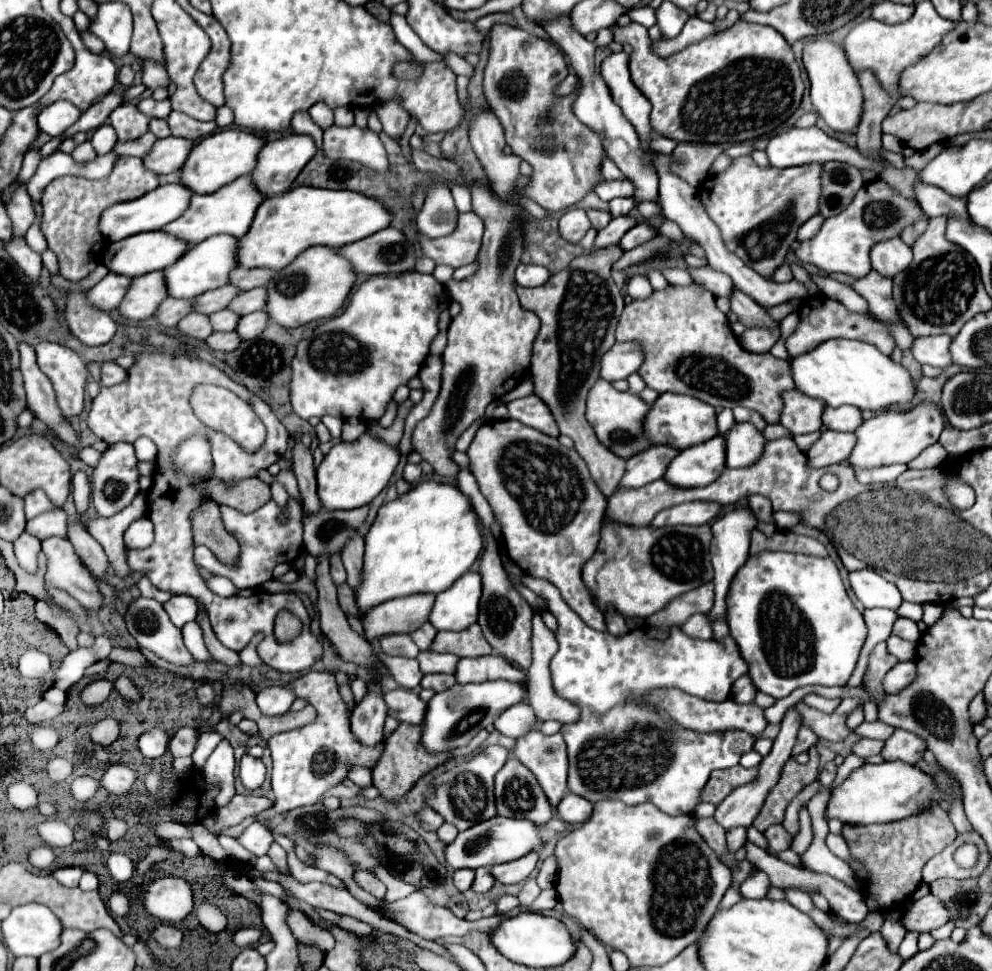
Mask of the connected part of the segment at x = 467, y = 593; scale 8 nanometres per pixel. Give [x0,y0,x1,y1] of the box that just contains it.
[430,572,482,630]

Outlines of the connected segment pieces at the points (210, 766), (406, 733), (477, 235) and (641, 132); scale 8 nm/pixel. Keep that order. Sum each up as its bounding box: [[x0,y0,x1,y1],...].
[[206,740,236,808],[372,722,446,802],[420,214,482,268],[600,52,652,142]]

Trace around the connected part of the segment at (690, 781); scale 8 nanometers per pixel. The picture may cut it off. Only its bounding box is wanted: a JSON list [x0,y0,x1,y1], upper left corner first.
[520,574,756,816]

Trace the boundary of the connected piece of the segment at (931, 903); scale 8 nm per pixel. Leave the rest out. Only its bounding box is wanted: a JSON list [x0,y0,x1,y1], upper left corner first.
[904,894,950,932]

